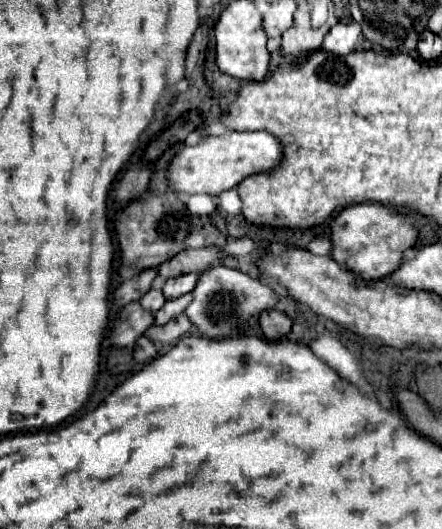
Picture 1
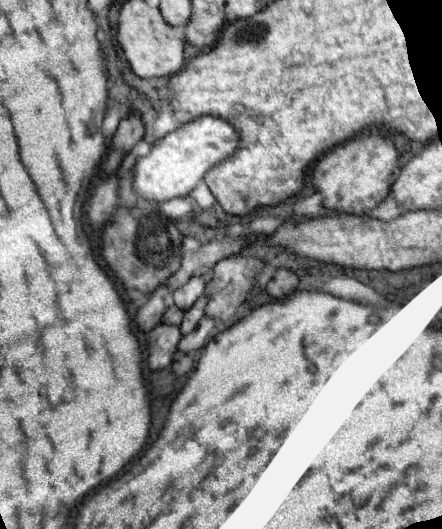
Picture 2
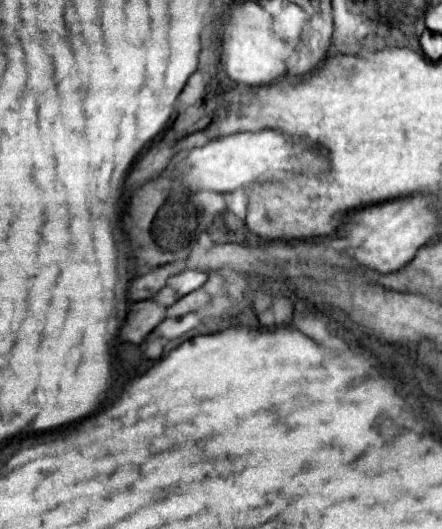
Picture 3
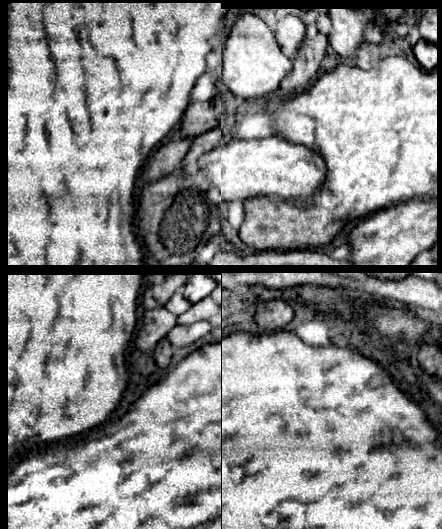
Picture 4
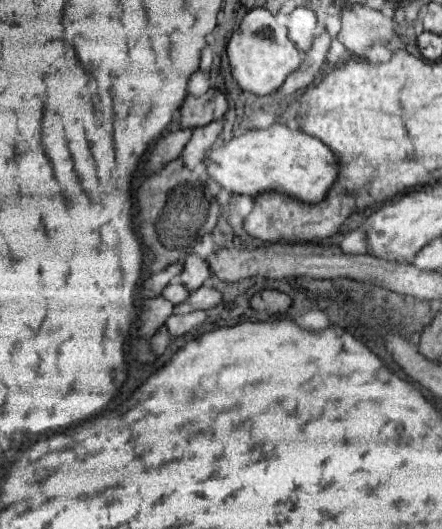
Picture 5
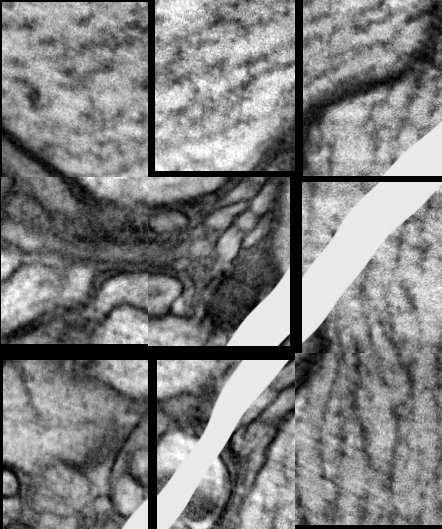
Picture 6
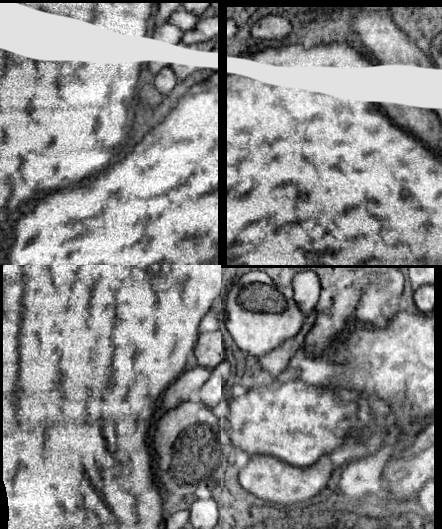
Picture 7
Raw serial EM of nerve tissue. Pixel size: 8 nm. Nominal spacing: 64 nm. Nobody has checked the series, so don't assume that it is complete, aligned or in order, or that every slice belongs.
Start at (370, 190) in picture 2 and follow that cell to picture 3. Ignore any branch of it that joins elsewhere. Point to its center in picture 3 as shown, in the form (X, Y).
(385, 236)

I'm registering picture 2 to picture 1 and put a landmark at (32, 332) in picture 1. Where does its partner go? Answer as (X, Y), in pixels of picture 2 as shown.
(64, 391)

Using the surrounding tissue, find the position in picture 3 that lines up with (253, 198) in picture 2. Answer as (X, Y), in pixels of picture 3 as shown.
(279, 222)

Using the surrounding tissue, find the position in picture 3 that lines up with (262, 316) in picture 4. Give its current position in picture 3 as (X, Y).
(262, 308)

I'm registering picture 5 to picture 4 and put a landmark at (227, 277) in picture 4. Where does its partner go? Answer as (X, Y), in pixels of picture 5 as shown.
(227, 269)

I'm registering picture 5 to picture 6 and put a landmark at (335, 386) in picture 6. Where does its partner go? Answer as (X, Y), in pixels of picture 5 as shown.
(118, 144)

